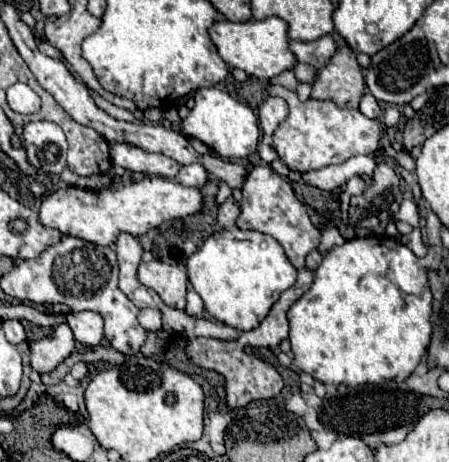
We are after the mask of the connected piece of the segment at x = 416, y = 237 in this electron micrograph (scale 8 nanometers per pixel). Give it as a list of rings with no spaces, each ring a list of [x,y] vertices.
[[[414,228],[410,234],[403,235],[401,243],[408,246],[418,257],[424,257],[428,252],[428,247],[423,242],[419,228]]]

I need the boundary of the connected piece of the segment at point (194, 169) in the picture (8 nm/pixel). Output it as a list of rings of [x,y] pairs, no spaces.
[[[190,164],[190,166],[180,168],[176,180],[184,186],[190,186],[190,188],[202,188],[208,180],[208,172],[200,164]]]

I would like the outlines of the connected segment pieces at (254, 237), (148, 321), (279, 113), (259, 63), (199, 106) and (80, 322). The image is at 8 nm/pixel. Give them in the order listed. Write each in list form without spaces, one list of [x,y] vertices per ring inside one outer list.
[[[234,226],[232,230],[222,230],[218,234],[212,234],[202,244],[202,248],[190,256],[188,278],[194,290],[204,300],[204,308],[210,312],[212,318],[236,330],[252,330],[268,316],[272,304],[280,298],[280,294],[296,284],[296,268],[288,262],[280,242],[276,242],[272,236],[254,230],[240,230]]]
[[[146,308],[146,310],[140,310],[138,320],[140,320],[140,324],[142,324],[146,330],[150,330],[150,332],[162,330],[162,312],[160,312],[158,308]]]
[[[266,100],[262,106],[260,106],[260,112],[258,112],[258,118],[260,118],[260,126],[264,130],[264,134],[272,134],[278,124],[288,116],[288,106],[284,100]]]
[[[266,18],[266,20],[248,20],[248,22],[228,22],[218,20],[210,30],[210,38],[218,48],[218,54],[226,60],[230,68],[240,68],[248,76],[270,80],[286,70],[294,70],[296,56],[290,50],[288,24],[282,18]]]
[[[202,88],[194,94],[194,108],[182,122],[182,134],[202,140],[222,158],[246,158],[256,150],[260,128],[258,118],[246,104],[234,100],[228,92],[222,92],[218,88]]]
[[[76,312],[68,314],[68,326],[74,332],[74,338],[84,346],[98,346],[104,338],[104,318],[96,312]]]

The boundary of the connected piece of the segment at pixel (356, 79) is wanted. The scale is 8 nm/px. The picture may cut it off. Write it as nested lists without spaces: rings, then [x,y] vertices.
[[[342,46],[318,72],[312,86],[312,98],[334,100],[340,108],[358,108],[364,94],[364,76],[352,48]]]

